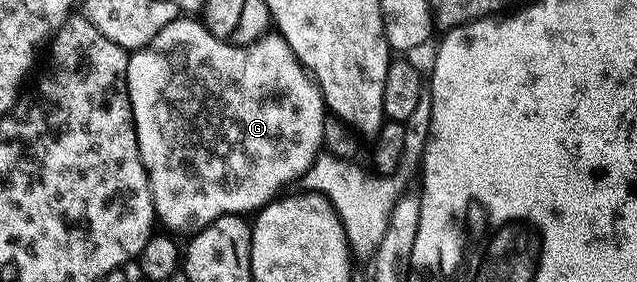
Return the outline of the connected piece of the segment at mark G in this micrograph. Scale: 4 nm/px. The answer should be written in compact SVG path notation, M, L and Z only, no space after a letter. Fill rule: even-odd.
M170 19L169 24L163 26L163 30L159 30L159 34L155 34L155 38L147 47L136 49L130 55L127 78L125 79L129 83L133 129L139 142L141 161L147 170L153 210L160 227L162 224L165 227L162 229L172 230L174 233L185 231L185 233L188 233L190 230L203 228L205 225L215 222L215 218L220 216L256 214L265 205L278 199L279 194L288 189L285 188L288 184L295 183L297 179L298 183L312 169L309 167L312 166L317 151L320 153L323 148L321 139L323 138L323 126L327 119L325 99L321 96L320 88L317 87L316 81L297 60L297 55L291 50L291 46L287 46L287 42L279 34L272 34L273 36L262 35L252 42L233 44L237 42L216 40L204 23L201 23L198 19L181 19L185 20Z

